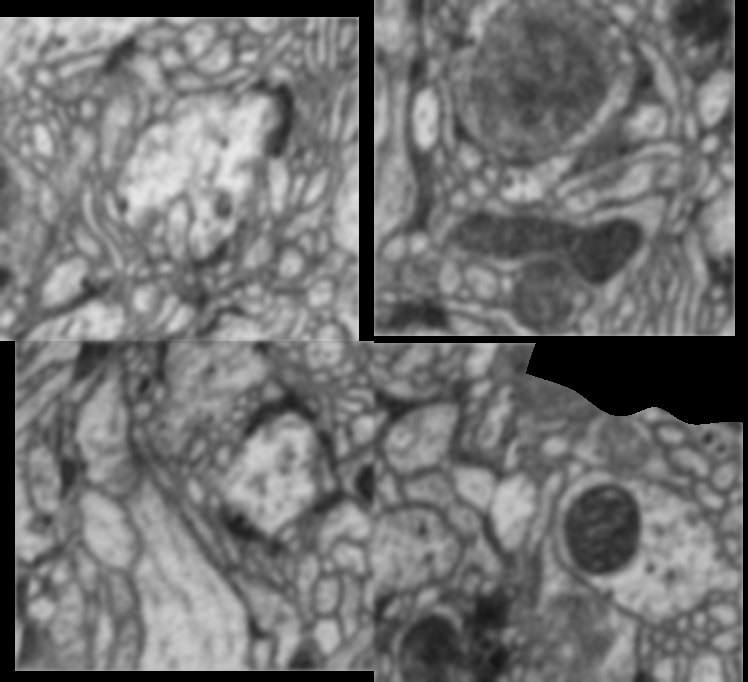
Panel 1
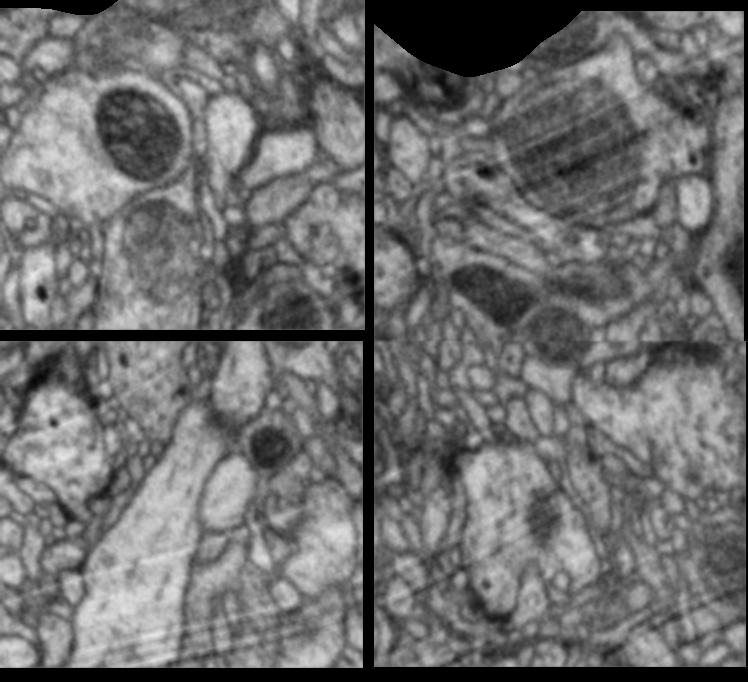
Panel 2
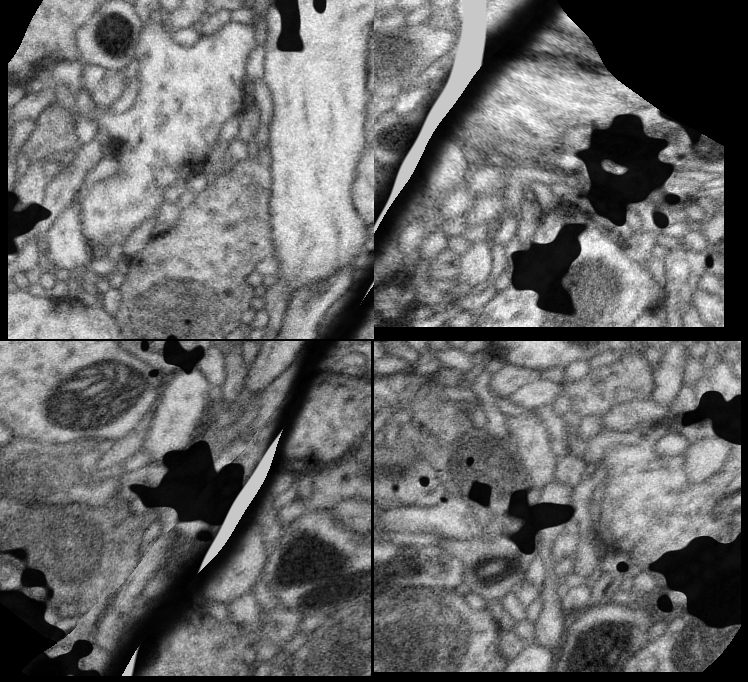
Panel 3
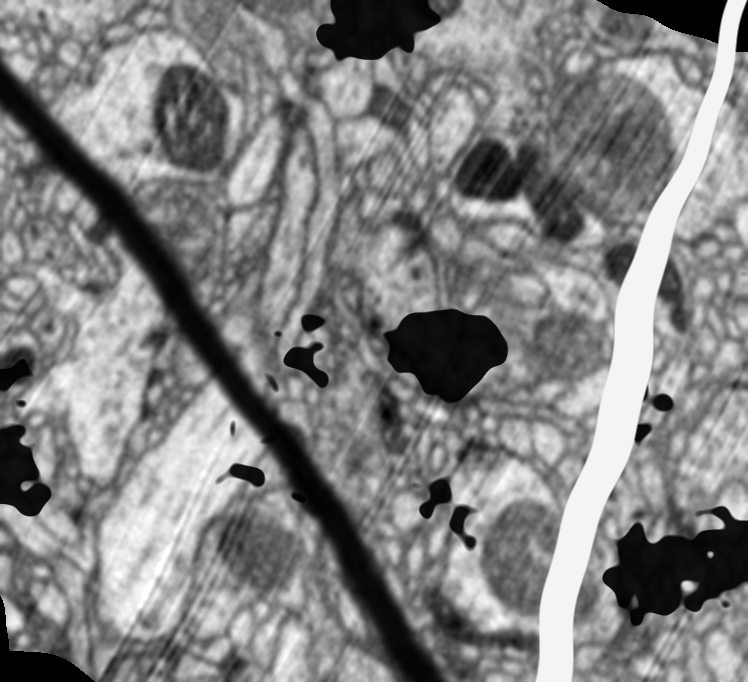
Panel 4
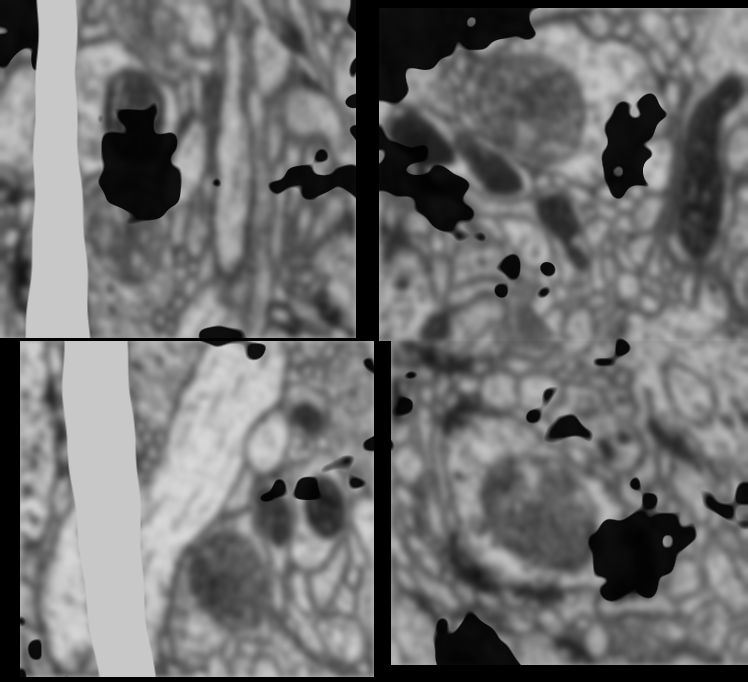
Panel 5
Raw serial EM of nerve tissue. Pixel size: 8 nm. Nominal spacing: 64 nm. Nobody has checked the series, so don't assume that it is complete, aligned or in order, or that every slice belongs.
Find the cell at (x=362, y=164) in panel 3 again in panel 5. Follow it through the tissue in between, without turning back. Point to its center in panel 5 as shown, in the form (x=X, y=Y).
(x=266, y=446)

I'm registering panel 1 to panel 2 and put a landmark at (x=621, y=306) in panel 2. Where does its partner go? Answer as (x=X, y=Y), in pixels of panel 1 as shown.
(x=482, y=251)

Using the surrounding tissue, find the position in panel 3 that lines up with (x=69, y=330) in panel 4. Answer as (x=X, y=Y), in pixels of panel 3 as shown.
(x=127, y=96)

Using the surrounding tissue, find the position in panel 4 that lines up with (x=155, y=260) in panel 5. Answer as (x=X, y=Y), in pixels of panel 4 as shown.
(x=201, y=266)

